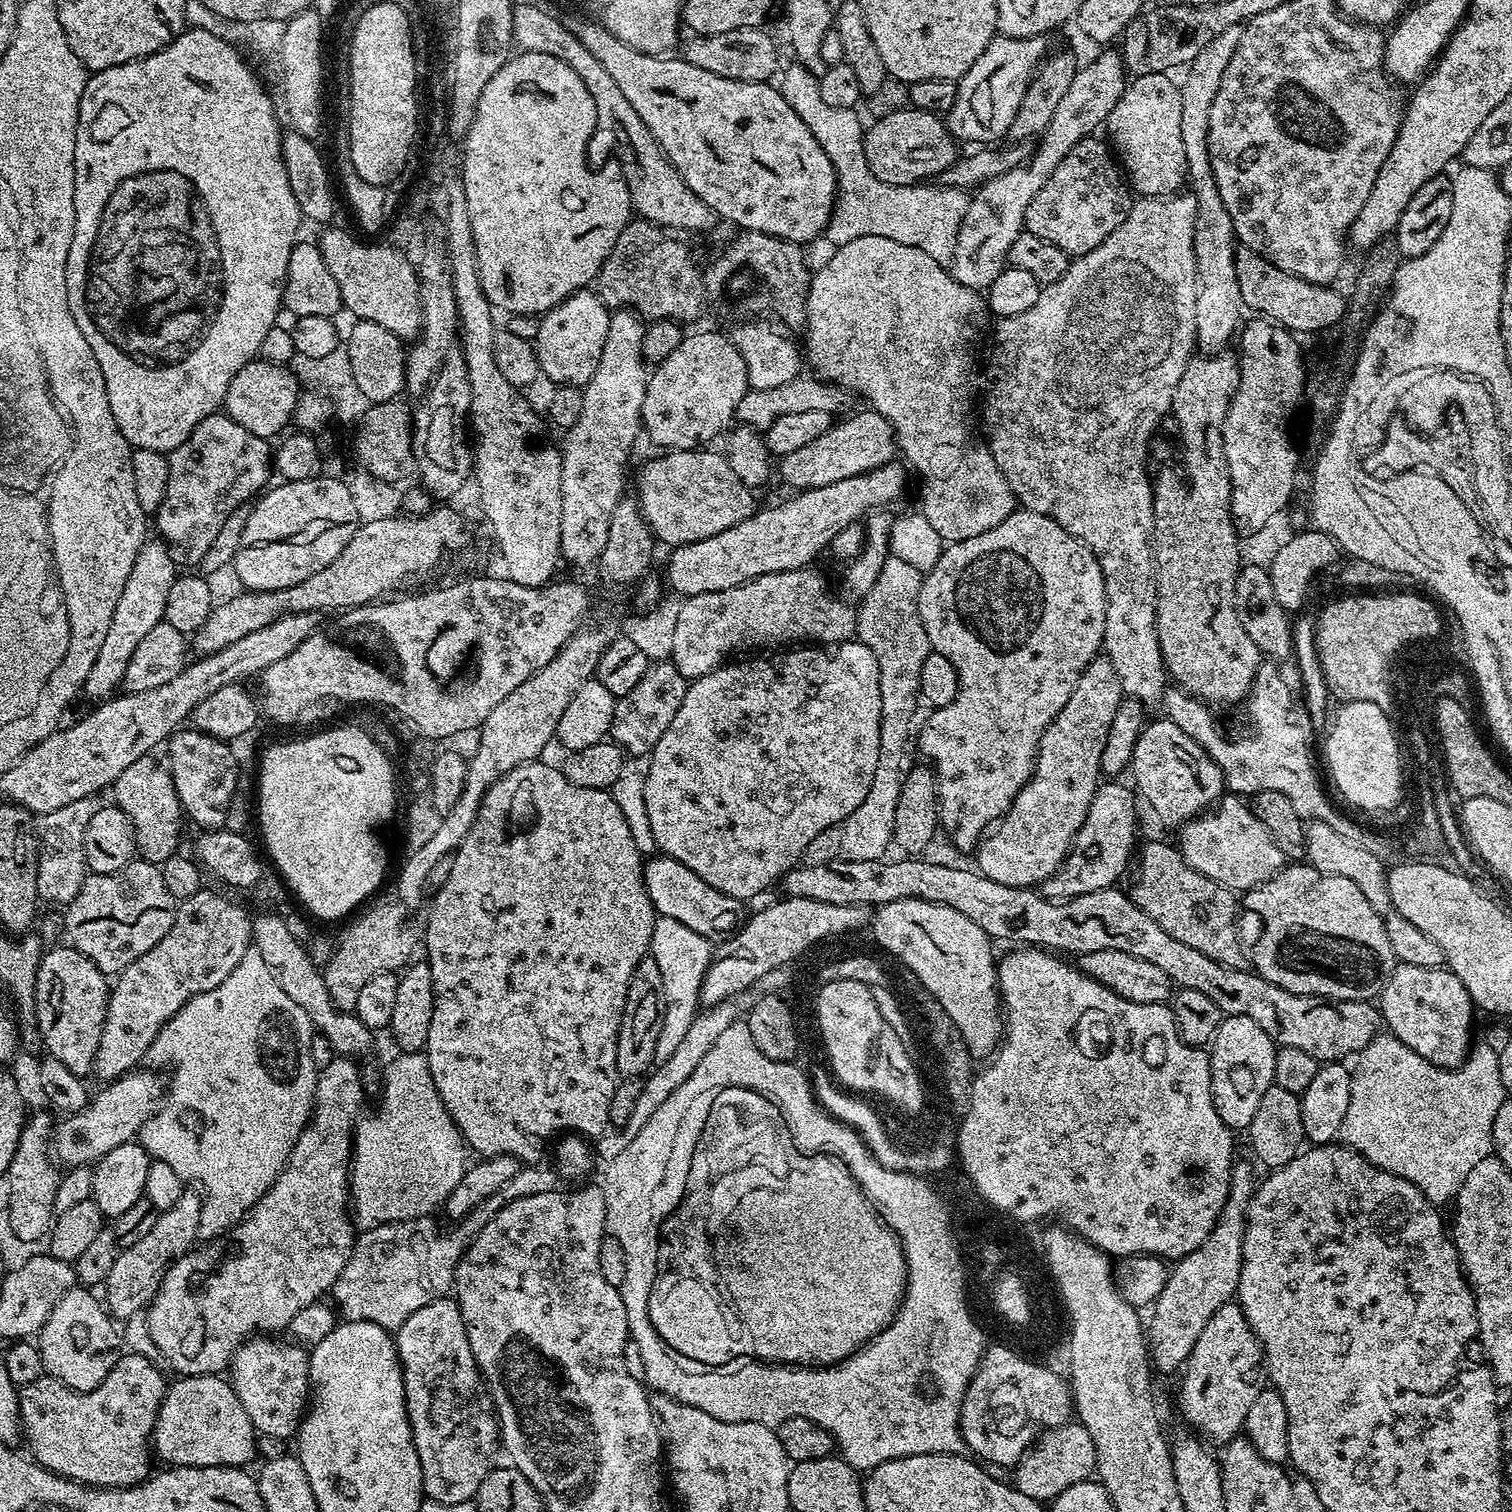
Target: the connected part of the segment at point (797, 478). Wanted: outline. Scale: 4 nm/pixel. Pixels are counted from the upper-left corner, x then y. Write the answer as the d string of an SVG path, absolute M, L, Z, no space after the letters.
M871 410L855 412L847 418L837 419L826 430L826 434L822 434L814 442L779 457L780 476L792 490L830 486L834 482L842 482L842 478L854 478L883 464L893 463L898 449L896 431L890 426L890 422L882 414Z

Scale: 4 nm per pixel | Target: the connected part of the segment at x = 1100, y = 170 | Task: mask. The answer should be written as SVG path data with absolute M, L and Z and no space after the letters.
M1097 138L1078 142L1050 174L1046 186L1030 202L1024 227L1046 242L1054 242L1069 257L1084 256L1098 246L1128 217L1133 193L1110 151L1109 145Z

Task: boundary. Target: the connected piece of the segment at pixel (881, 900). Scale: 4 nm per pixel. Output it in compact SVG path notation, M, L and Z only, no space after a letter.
M839 858L822 866L797 866L783 876L782 885L788 896L834 902L834 906L879 906L899 900L938 902L958 910L958 914L966 914L974 926L982 926L992 941L1005 940L1012 944L1008 946L1031 946L1056 954L1073 952L1076 958L1094 954L1096 950L1126 950L1126 954L1146 958L1146 962L1166 970L1177 989L1199 990L1212 999L1225 1016L1254 1018L1280 1048L1306 1050L1306 1054L1321 1062L1355 1057L1381 1031L1382 1017L1375 1003L1366 1000L1333 1003L1322 996L1294 994L1282 990L1282 986L1274 986L1274 982L1266 982L1255 970L1220 964L1166 934L1120 886L1057 902L1032 888L1002 886L1002 882L994 882L971 867L931 864L924 860L928 858L890 859L848 861Z

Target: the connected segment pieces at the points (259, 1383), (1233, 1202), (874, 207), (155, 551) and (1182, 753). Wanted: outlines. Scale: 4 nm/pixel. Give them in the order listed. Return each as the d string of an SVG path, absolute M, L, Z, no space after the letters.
M257 1334L244 1341L230 1365L230 1383L260 1436L295 1437L310 1404L307 1347L287 1339Z
M1233 1163L1228 1197L1216 1220L1208 1240L1198 1250L1183 1256L1169 1275L1162 1294L1151 1305L1152 1324L1147 1325L1146 1336L1150 1341L1150 1360L1155 1371L1179 1373L1188 1363L1188 1355L1198 1342L1198 1334L1206 1330L1206 1322L1222 1305L1235 1297L1238 1278L1242 1274L1242 1246L1248 1207L1258 1187L1258 1176L1248 1164Z
M792 62L784 71L781 71L778 87L784 98L789 102L795 113L810 127L814 138L818 139L818 144L822 150L826 151L826 156L830 158L831 165L834 166L836 174L836 202L832 210L831 222L825 232L827 240L840 247L846 242L852 242L862 237L882 237L893 239L902 245L914 246L929 254L930 258L939 264L949 265L954 254L954 244L957 242L958 229L962 224L962 218L966 214L970 196L965 189L948 188L941 184L919 184L898 186L897 184L882 182L875 177L870 170L869 163L866 162L864 146L864 124L860 122L858 112L853 108L835 109L834 106L827 105L819 93L819 77L810 73L801 64Z
M149 539L142 550L138 550L134 570L130 570L130 578L126 578L126 587L122 589L122 598L118 598L118 606L114 606L114 618L110 618L106 642L102 642L102 650L98 650L98 658L94 658L94 666L90 666L90 674L86 674L84 679L83 695L88 695L92 702L111 697L123 685L126 666L130 666L130 658L134 658L138 642L142 642L146 633L164 619L166 598L177 575L178 565L170 558L170 550L163 540Z
M1161 718L1153 722L1145 723L1140 732L1138 742L1134 746L1130 773L1136 779L1134 788L1146 803L1152 807L1152 812L1164 824L1176 824L1183 826L1190 820L1197 819L1201 814L1207 813L1225 795L1226 785L1222 770L1208 757L1208 751L1201 746L1190 734L1178 730L1174 722L1167 718Z

